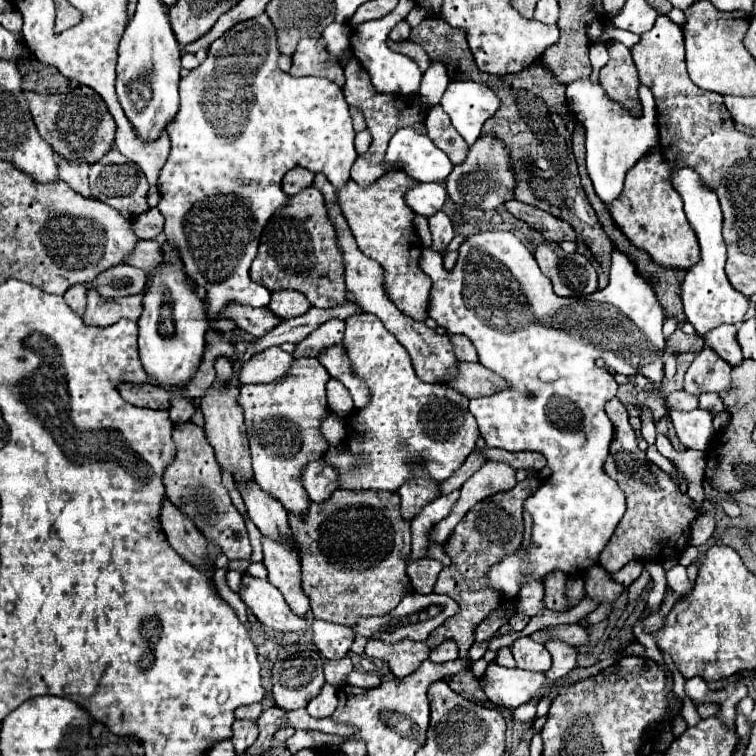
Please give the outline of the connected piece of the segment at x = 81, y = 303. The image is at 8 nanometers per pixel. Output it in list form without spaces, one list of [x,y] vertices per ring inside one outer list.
[[[79,283],[75,287],[69,287],[63,297],[65,297],[65,301],[67,301],[67,305],[71,309],[75,309],[79,315],[83,315],[83,311],[85,311],[85,295],[87,295],[87,287],[83,283]]]

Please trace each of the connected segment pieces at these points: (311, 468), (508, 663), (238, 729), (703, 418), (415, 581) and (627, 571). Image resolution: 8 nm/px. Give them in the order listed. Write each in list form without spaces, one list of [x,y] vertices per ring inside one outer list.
[[[323,459],[311,461],[309,465],[303,467],[301,485],[305,487],[309,497],[317,503],[327,499],[327,495],[331,495],[331,491],[335,491],[339,487],[339,483],[335,483],[333,467],[327,465]]]
[[[503,647],[497,651],[497,657],[495,657],[495,663],[501,665],[501,667],[515,667],[515,661],[513,661],[513,655],[511,655],[511,649],[509,647]]]
[[[237,719],[237,721],[233,723],[233,737],[231,737],[237,755],[239,755],[239,753],[245,753],[245,751],[255,743],[257,735],[259,735],[259,731],[257,731],[255,721],[245,721],[245,719],[239,721],[239,719]]]
[[[697,407],[695,411],[669,411],[669,417],[673,421],[675,433],[681,441],[683,447],[687,449],[707,449],[709,441],[715,433],[711,419],[713,415],[709,415],[709,411]]]
[[[417,559],[409,563],[407,573],[411,575],[411,585],[417,589],[417,593],[431,593],[441,569],[443,569],[441,561]]]
[[[631,561],[631,563],[627,563],[621,571],[617,571],[617,573],[609,573],[609,577],[611,577],[613,581],[617,581],[617,583],[629,587],[629,585],[641,575],[641,571],[643,571],[643,565],[641,565],[639,561]]]

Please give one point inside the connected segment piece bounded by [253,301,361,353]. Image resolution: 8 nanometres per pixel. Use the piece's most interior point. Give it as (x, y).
(293, 330)

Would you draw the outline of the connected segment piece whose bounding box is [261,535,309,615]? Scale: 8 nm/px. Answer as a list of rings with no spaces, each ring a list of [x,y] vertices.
[[[263,535],[263,565],[267,567],[269,581],[283,593],[287,605],[297,613],[309,611],[309,597],[303,593],[299,583],[299,555],[295,547],[285,539],[273,539]]]

